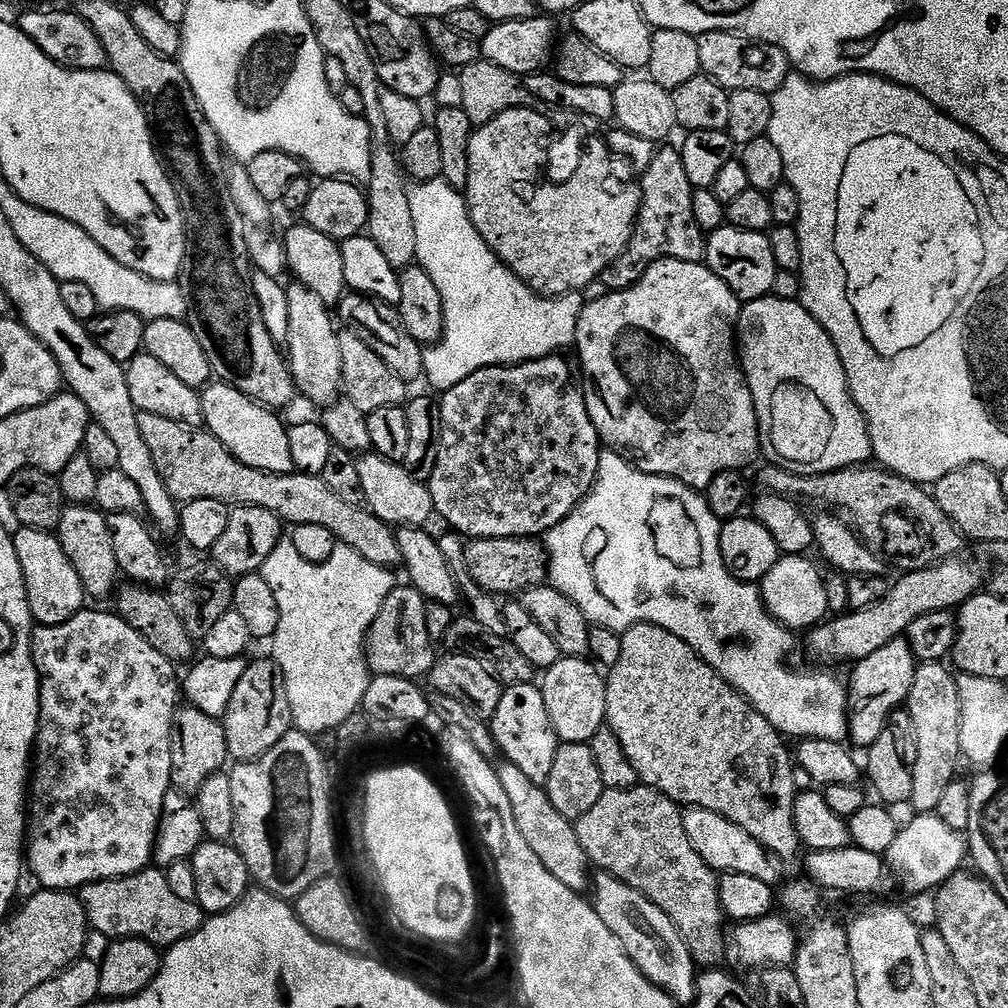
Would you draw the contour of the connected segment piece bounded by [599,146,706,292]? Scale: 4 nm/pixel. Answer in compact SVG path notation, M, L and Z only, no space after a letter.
M657 147L654 162L639 177L640 213L636 219L636 228L632 231L630 242L619 258L600 275L599 283L605 289L621 292L633 288L646 270L659 260L681 260L682 262L701 263L704 260L706 234L694 218L693 186L686 178L682 166L682 154L679 147Z

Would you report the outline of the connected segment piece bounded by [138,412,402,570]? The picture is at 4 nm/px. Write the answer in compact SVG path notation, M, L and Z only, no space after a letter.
M138 412L138 431L154 457L154 466L158 466L162 482L166 482L166 490L170 490L176 501L189 504L198 498L214 498L229 506L265 508L288 526L326 526L343 547L353 548L366 562L374 562L374 566L389 570L401 567L393 525L382 522L382 518L369 512L367 507L338 498L321 477L306 476L297 471L291 476L283 476L254 470L240 464L238 458L203 427L191 428L189 424L162 418L162 414Z

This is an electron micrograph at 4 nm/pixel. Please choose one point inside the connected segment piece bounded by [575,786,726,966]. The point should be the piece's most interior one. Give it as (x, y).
(637, 834)

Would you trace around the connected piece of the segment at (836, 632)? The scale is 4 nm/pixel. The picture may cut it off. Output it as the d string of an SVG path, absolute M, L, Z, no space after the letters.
M964 558L942 560L939 564L931 564L929 568L903 573L899 577L901 580L897 584L893 583L880 601L865 609L852 610L817 624L807 633L809 654L821 660L824 666L832 666L828 664L835 660L859 662L874 654L874 650L882 650L882 646L891 640L901 639L914 618L922 618L922 614L934 614L934 610L959 609L960 605L981 591L986 580L978 565L960 559Z

